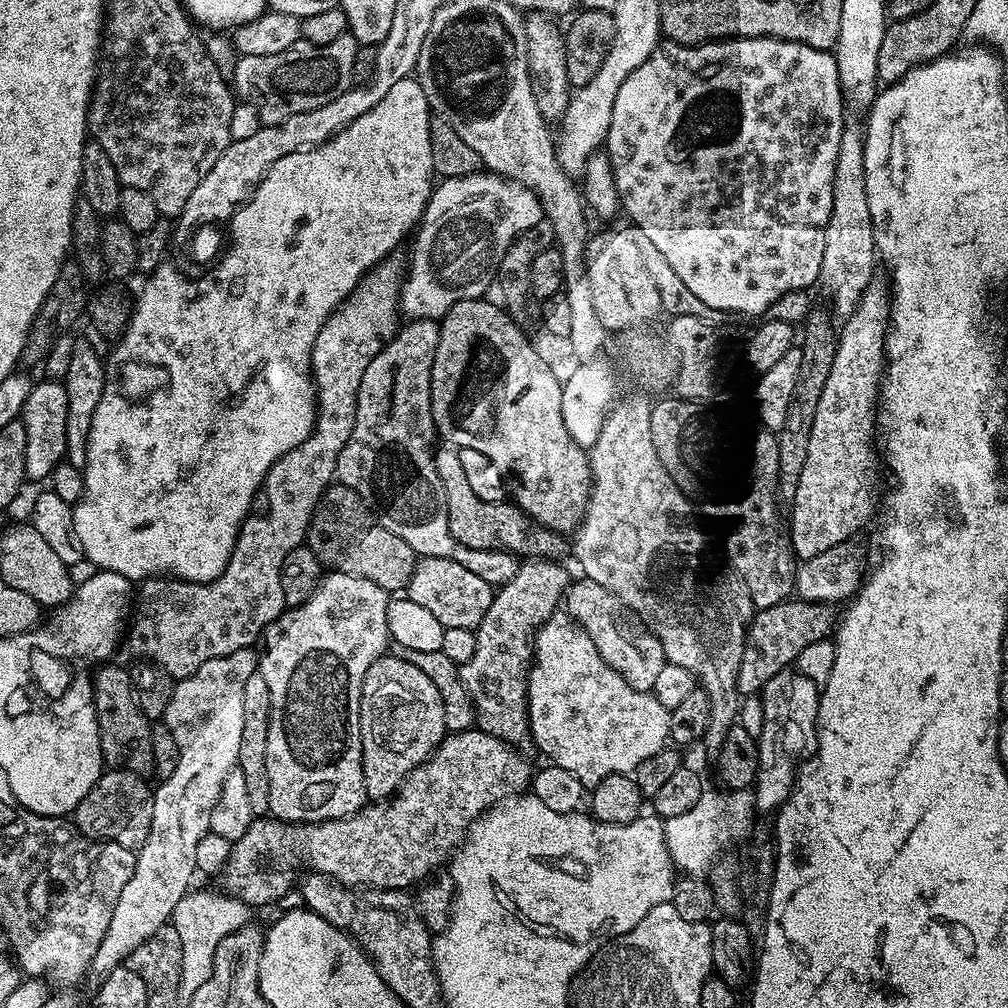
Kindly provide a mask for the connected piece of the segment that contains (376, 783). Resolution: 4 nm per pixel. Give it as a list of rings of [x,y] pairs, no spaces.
[[[395,654],[379,656],[366,670],[360,695],[360,741],[362,742],[362,774],[369,797],[376,802],[384,802],[399,793],[404,779],[418,765],[424,763],[443,742],[448,727],[446,710],[442,710],[442,694],[418,666],[398,658]]]

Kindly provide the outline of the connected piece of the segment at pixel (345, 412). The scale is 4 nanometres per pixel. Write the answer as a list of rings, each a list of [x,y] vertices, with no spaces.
[[[396,258],[381,260],[365,274],[358,286],[340,303],[331,318],[318,330],[312,347],[312,383],[316,386],[316,427],[298,447],[279,456],[268,470],[262,485],[262,500],[268,503],[268,516],[249,515],[236,539],[232,557],[226,570],[216,580],[208,584],[192,584],[188,580],[175,578],[153,578],[139,585],[138,599],[134,604],[134,619],[126,636],[129,644],[140,658],[147,658],[151,663],[160,665],[179,682],[185,676],[194,674],[202,662],[210,658],[222,658],[234,654],[234,650],[252,648],[263,637],[264,629],[270,626],[284,613],[285,602],[282,598],[280,571],[282,562],[290,550],[301,547],[308,534],[308,524],[312,520],[312,511],[316,508],[324,489],[333,483],[336,475],[336,459],[346,446],[354,430],[356,413],[356,395],[358,386],[362,386],[362,374],[366,366],[392,340],[398,331],[398,299],[400,286],[406,275],[405,269]]]

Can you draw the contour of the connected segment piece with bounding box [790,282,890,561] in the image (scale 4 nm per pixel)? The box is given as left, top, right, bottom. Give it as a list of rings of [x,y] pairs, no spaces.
[[[873,282],[869,284],[868,288],[865,289],[864,293],[862,294],[860,301],[858,302],[858,306],[853,310],[849,316],[843,321],[844,329],[840,328],[838,332],[838,339],[836,341],[836,353],[834,354],[834,362],[830,366],[830,374],[826,378],[826,386],[822,386],[822,398],[818,398],[818,410],[814,414],[814,426],[810,430],[810,451],[806,454],[806,466],[802,466],[802,478],[798,482],[798,490],[794,494],[794,498],[790,501],[790,508],[792,508],[792,524],[790,520],[790,539],[792,542],[792,551],[796,553],[797,561],[802,560],[809,560],[810,558],[814,558],[814,554],[822,554],[822,550],[830,550],[830,546],[838,546],[840,543],[842,543],[843,540],[851,540],[853,537],[855,537],[857,534],[856,531],[859,530],[860,527],[863,526],[864,523],[867,522],[868,519],[872,516],[872,511],[876,508],[876,496],[874,493],[872,493],[872,424],[874,428],[874,421],[877,419],[878,412],[878,393],[880,390],[880,378],[884,371],[884,365],[886,363],[886,353],[884,350],[884,342],[888,335],[888,329],[890,327],[890,292],[887,287],[884,288],[882,285],[879,284],[879,282]]]

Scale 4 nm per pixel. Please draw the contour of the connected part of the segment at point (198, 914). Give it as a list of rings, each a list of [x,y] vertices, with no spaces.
[[[189,890],[174,906],[174,914],[170,923],[174,930],[178,930],[178,938],[182,938],[182,962],[184,973],[180,983],[180,999],[187,1002],[191,1000],[194,990],[210,978],[210,970],[214,966],[214,954],[218,950],[218,942],[230,934],[237,932],[239,928],[249,927],[249,905],[243,904],[237,896],[230,896],[223,890],[217,892],[196,892]]]

